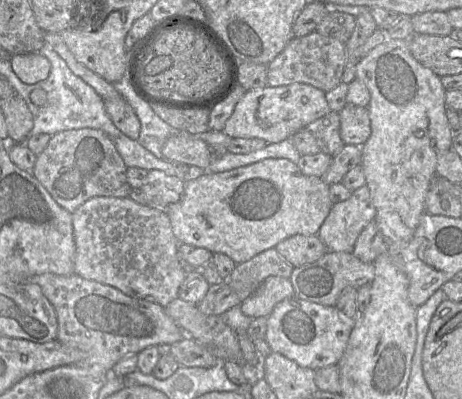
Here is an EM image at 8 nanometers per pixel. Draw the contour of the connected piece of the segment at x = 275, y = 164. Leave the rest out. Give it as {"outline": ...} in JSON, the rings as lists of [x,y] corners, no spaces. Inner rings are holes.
{"outline":[[[266,158],[184,182],[181,200],[166,214],[180,244],[223,253],[240,264],[290,236],[317,235],[333,204],[323,177],[304,175],[289,159]]]}

